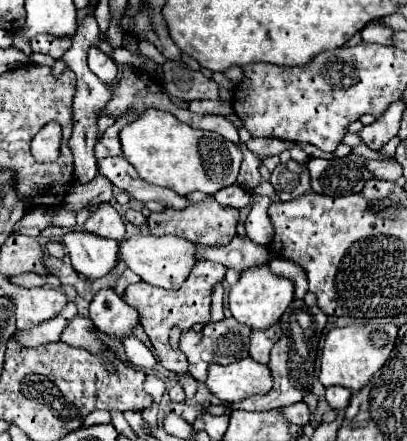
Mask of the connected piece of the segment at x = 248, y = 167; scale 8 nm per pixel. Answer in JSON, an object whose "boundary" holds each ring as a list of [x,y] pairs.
{"boundary":[[[241,144],[241,150],[243,150],[243,156],[245,158],[241,162],[241,170],[239,170],[239,176],[237,176],[237,184],[243,186],[247,192],[253,192],[261,184],[261,174],[259,174],[261,160],[255,154],[251,154],[245,144]]]}

